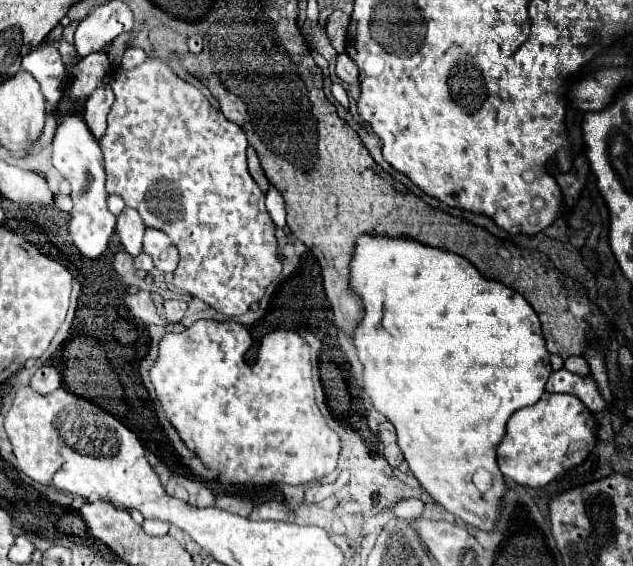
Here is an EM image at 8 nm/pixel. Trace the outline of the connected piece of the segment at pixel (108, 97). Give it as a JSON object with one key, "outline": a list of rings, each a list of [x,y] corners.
{"outline":[[[98,87],[90,97],[90,101],[86,103],[84,117],[96,139],[100,139],[102,133],[106,131],[106,115],[110,113],[112,103],[114,103],[114,93],[110,87]]]}

